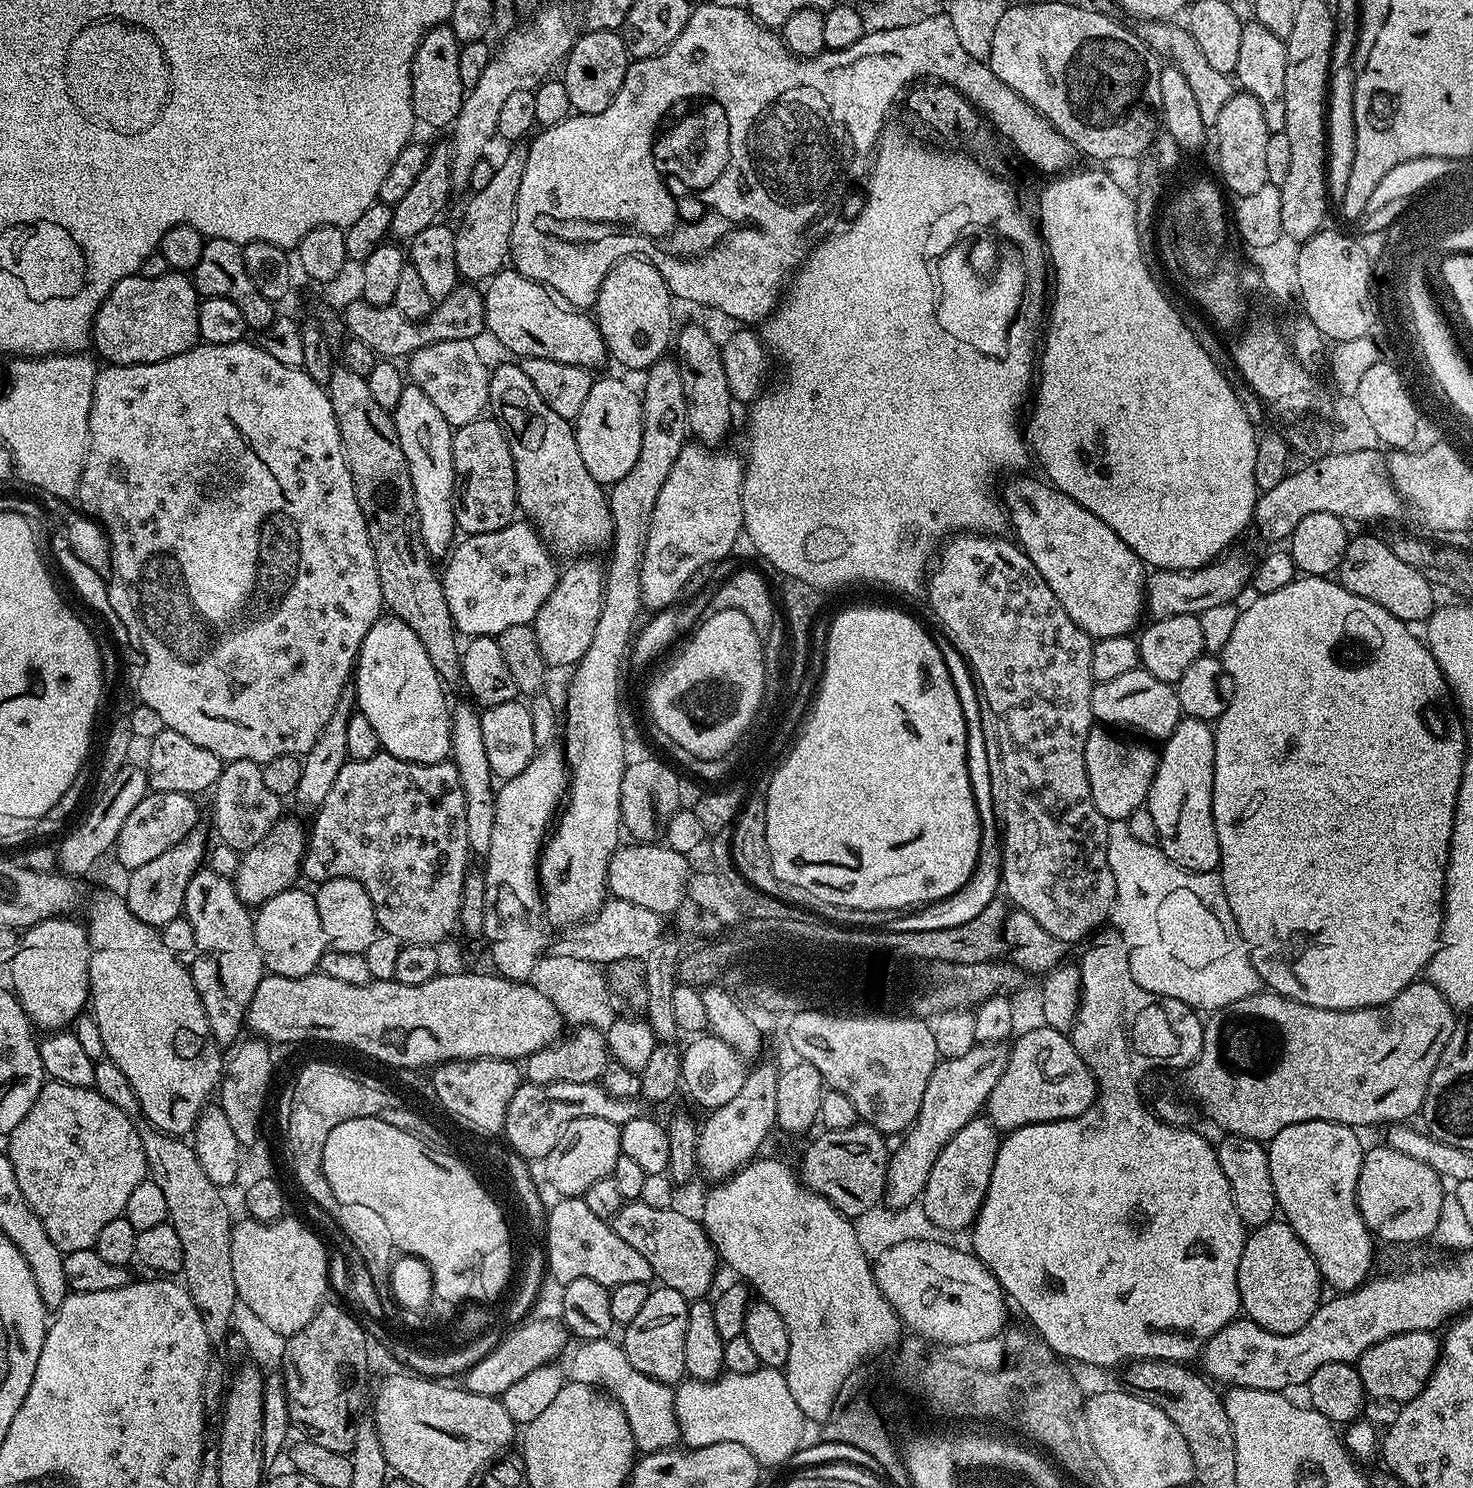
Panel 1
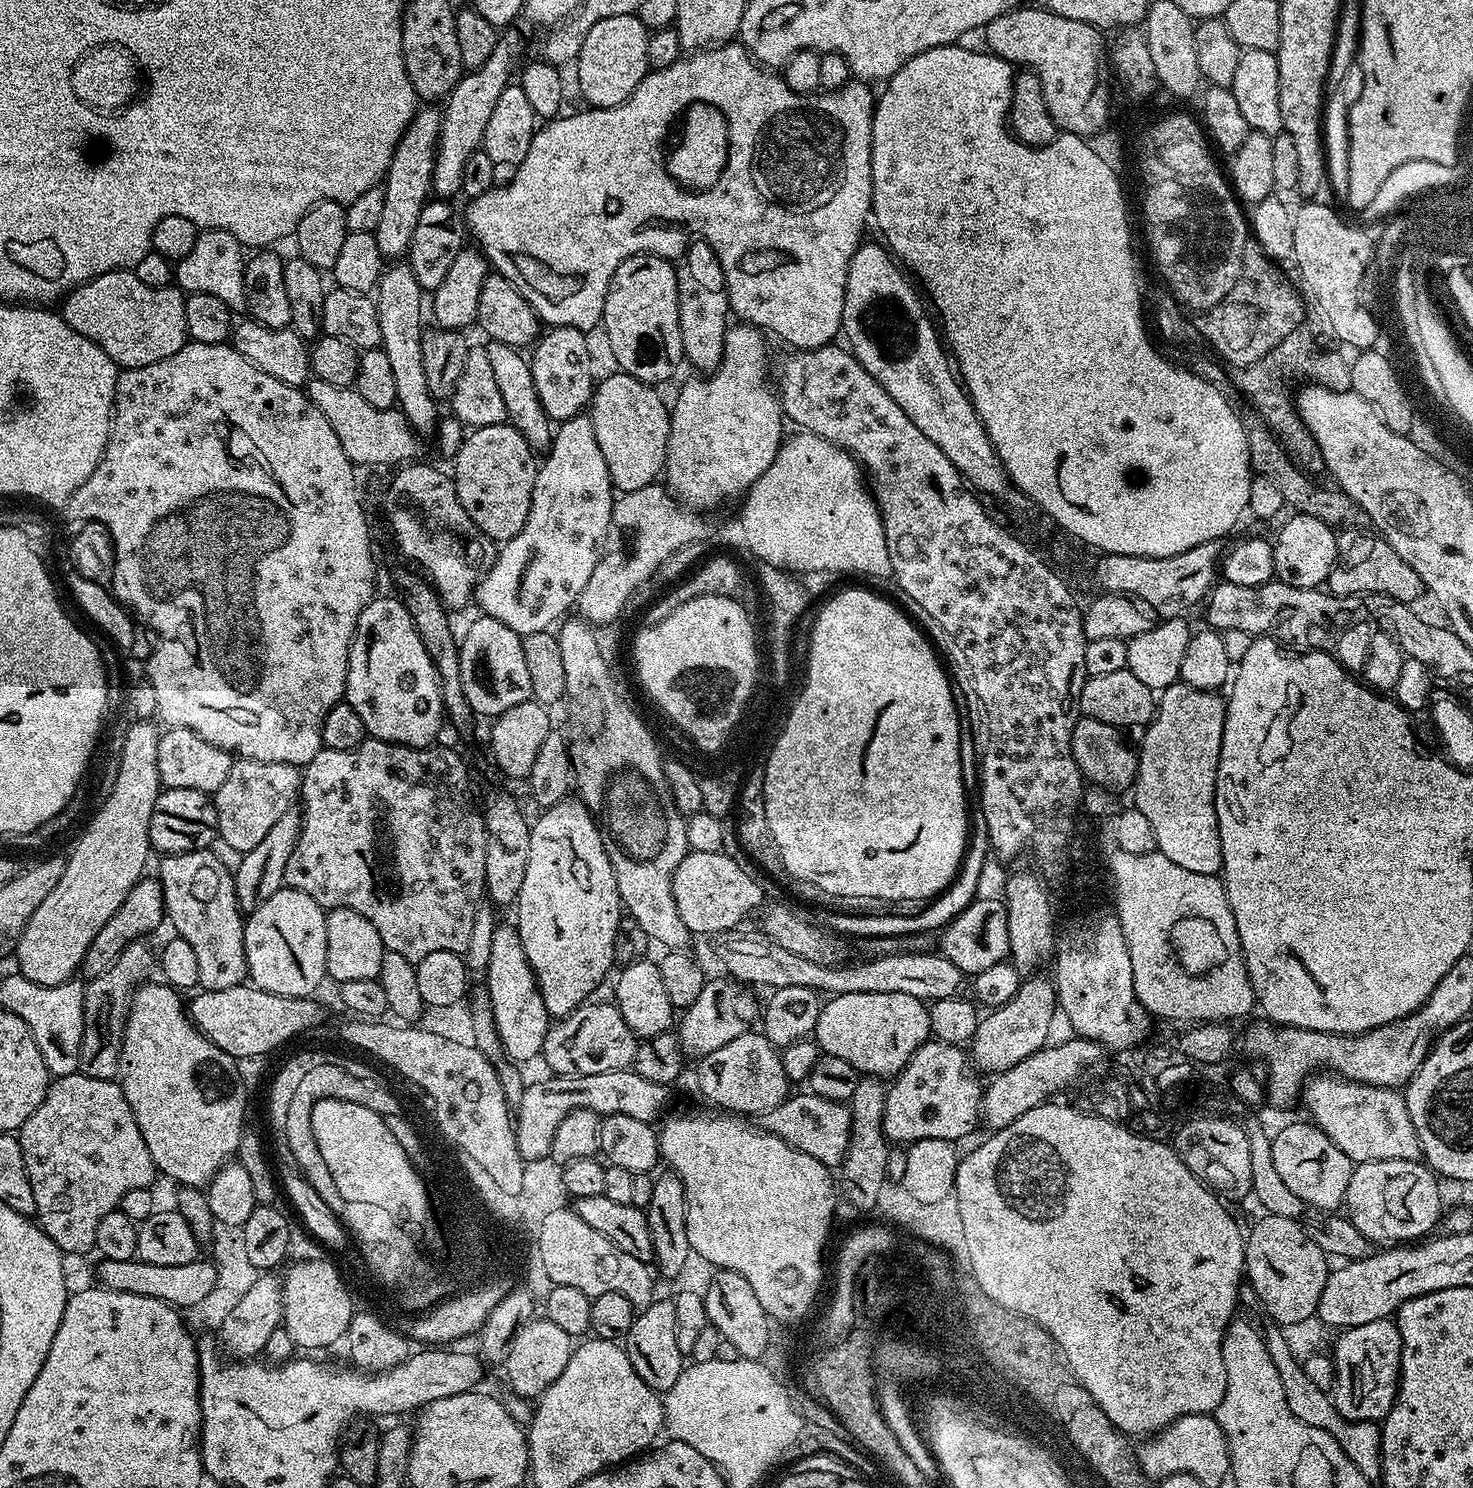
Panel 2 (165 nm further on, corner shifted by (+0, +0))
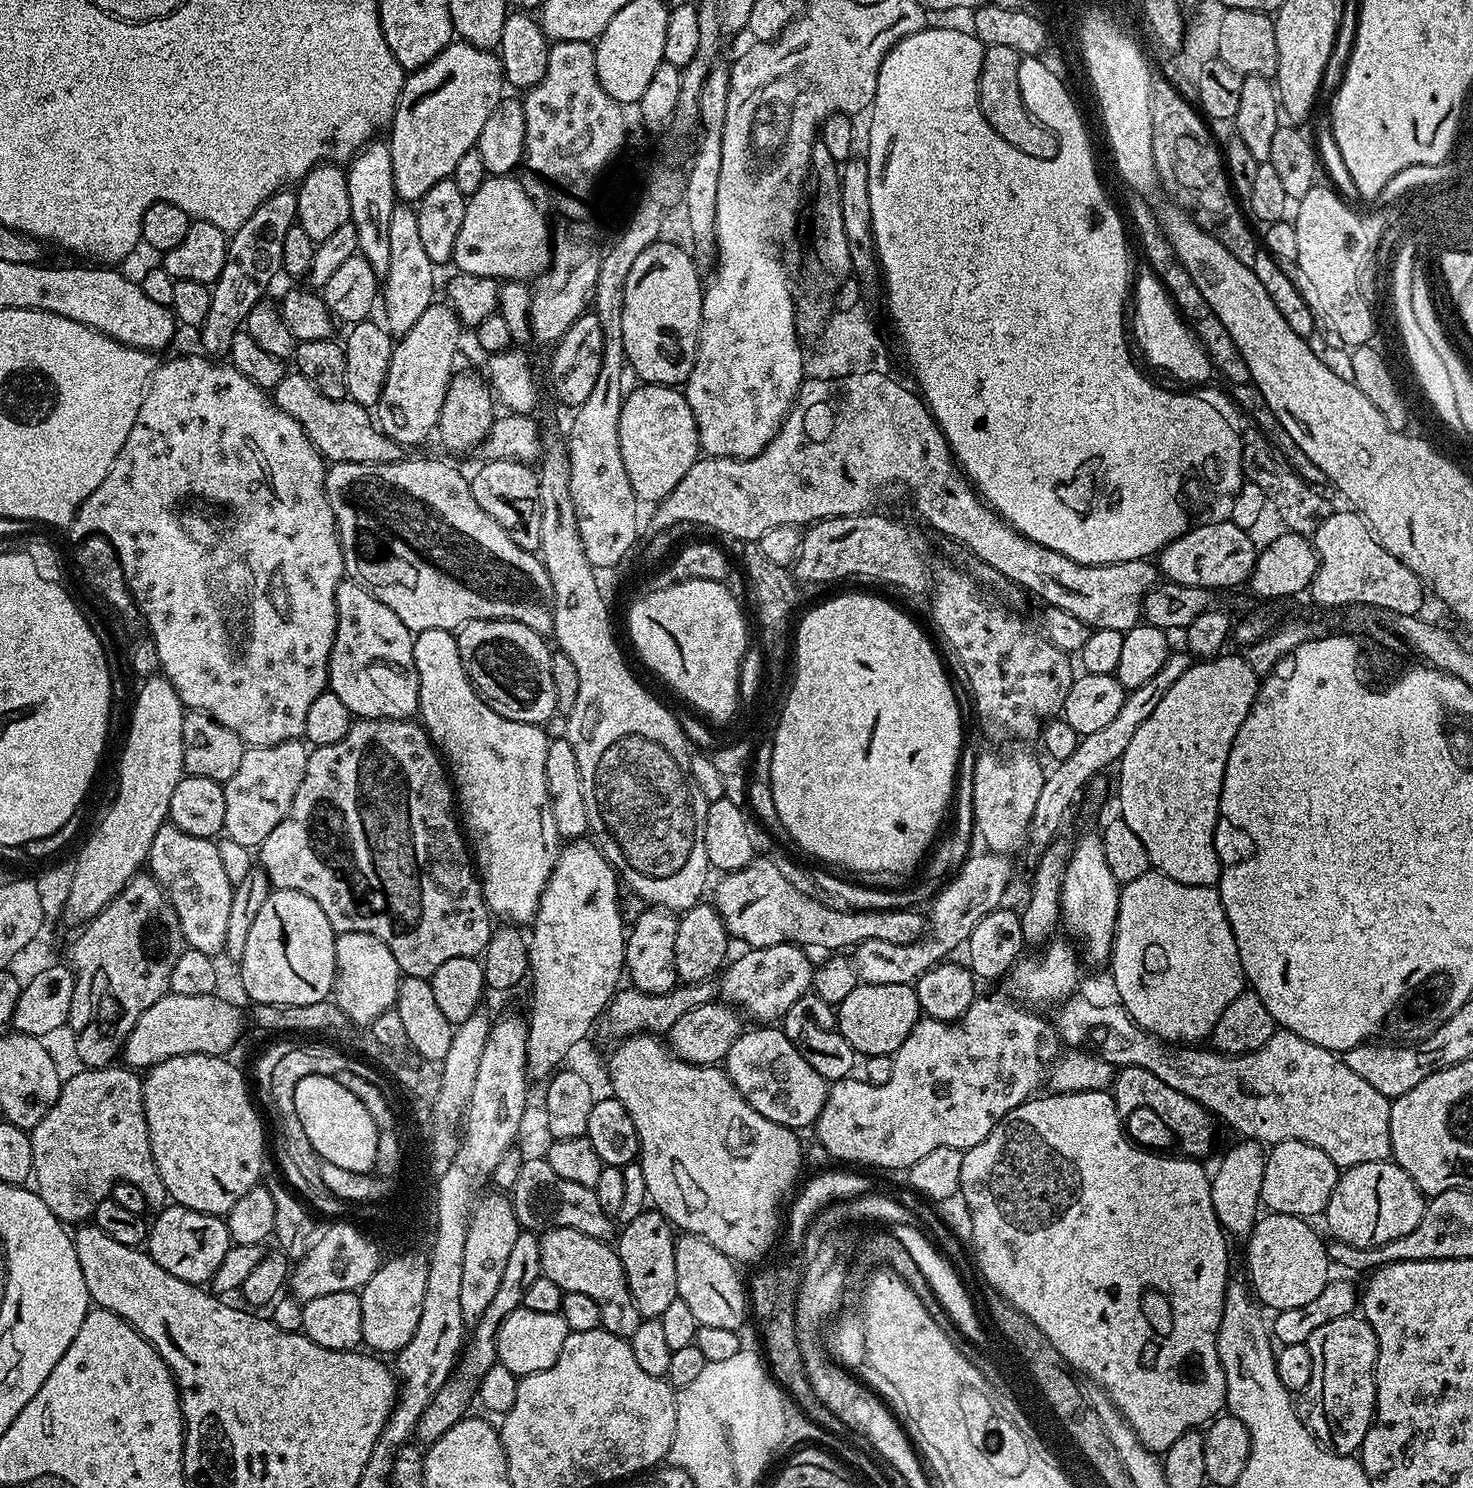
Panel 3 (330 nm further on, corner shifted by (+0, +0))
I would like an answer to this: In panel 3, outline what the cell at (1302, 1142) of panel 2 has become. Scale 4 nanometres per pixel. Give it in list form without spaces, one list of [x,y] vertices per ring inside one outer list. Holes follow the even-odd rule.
[[[1287,1140],[1271,1145],[1270,1151],[1265,1155],[1265,1172],[1262,1174],[1260,1199],[1263,1207],[1268,1210],[1275,1209],[1276,1192],[1280,1192],[1279,1207],[1291,1216],[1313,1218],[1325,1211],[1328,1199],[1336,1185],[1338,1169],[1322,1150],[1310,1146],[1306,1142]]]

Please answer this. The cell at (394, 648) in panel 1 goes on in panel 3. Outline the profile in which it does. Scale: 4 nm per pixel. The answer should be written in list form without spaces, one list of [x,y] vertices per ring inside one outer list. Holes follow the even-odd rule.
[[[352,578],[341,580],[336,588],[336,637],[328,659],[328,688],[345,706],[353,717],[365,720],[410,720],[420,710],[420,683],[418,670],[414,666],[414,634],[363,584]]]

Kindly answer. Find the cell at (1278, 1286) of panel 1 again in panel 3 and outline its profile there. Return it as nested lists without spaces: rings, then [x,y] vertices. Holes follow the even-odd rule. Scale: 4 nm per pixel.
[[[1272,1210],[1259,1217],[1252,1232],[1246,1237],[1249,1276],[1247,1279],[1250,1281],[1250,1288],[1255,1299],[1263,1307],[1265,1304],[1266,1307],[1272,1308],[1271,1310],[1281,1312],[1282,1310],[1294,1310],[1294,1306],[1306,1306],[1306,1302],[1318,1298],[1318,1294],[1322,1294],[1322,1290],[1328,1285],[1330,1279],[1328,1249],[1325,1241],[1320,1241],[1319,1234],[1308,1224],[1311,1223],[1303,1216],[1291,1216],[1290,1213],[1283,1210]]]

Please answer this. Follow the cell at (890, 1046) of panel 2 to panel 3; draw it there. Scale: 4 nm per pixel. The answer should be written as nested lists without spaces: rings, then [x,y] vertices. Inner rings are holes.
[[[857,983],[850,994],[841,1000],[836,1014],[838,1031],[850,1042],[850,1046],[861,1057],[867,1058],[874,1055],[892,1056],[906,1042],[906,1038],[914,1030],[914,1026],[922,1018],[920,1003],[916,997],[916,989],[911,984],[866,984]]]

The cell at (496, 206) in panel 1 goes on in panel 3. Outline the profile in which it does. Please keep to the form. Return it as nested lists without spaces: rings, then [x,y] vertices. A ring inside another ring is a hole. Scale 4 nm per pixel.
[[[434,302],[422,313],[422,318],[395,341],[386,382],[380,400],[374,409],[374,419],[381,432],[401,446],[418,444],[436,432],[438,414],[446,399],[448,384],[452,381],[456,351],[460,348],[460,319],[447,303]]]

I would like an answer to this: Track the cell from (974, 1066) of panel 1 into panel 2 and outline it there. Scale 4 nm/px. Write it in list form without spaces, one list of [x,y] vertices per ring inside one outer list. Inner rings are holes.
[[[1041,974],[1021,979],[1018,994],[1001,1008],[993,1008],[981,1019],[970,1041],[970,1059],[981,1073],[999,1074],[1010,1070],[1022,1058],[1030,1058],[1049,1043],[1052,1032],[1052,1015],[1057,1015],[1056,985]]]

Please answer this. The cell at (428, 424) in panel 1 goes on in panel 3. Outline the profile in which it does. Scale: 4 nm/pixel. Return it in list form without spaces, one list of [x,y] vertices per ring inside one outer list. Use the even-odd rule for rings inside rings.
[[[397,202],[394,206],[394,214],[390,214],[390,266],[382,278],[382,308],[384,304],[383,323],[386,325],[389,333],[393,337],[399,338],[404,336],[418,318],[422,318],[422,313],[434,303],[432,296],[436,292],[436,272],[437,265],[430,262],[430,257],[426,254],[426,249],[422,243],[422,238],[418,231],[418,218],[416,209],[411,203]]]

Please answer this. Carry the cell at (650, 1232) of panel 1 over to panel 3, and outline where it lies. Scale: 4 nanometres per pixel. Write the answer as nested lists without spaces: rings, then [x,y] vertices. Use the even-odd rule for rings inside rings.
[[[525,1159],[521,1166],[521,1170],[518,1171],[517,1181],[514,1182],[514,1186],[510,1191],[510,1199],[512,1202],[512,1208],[516,1211],[516,1220],[520,1223],[521,1229],[524,1230],[547,1230],[550,1228],[569,1228],[570,1230],[578,1230],[582,1234],[590,1234],[590,1238],[598,1238],[599,1240],[611,1241],[614,1236],[614,1228],[612,1232],[612,1224],[614,1225],[613,1217],[606,1214],[606,1210],[602,1210],[602,1206],[598,1203],[596,1197],[595,1188],[587,1188],[586,1186],[578,1186],[578,1182],[570,1182],[567,1178],[561,1178],[559,1174],[554,1174],[554,1170],[549,1166],[547,1159],[529,1160]]]

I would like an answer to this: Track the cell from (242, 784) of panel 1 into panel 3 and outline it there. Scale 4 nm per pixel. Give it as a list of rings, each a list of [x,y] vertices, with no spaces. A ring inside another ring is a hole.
[[[300,738],[257,748],[245,747],[238,770],[223,783],[226,794],[223,835],[227,839],[249,850],[259,849],[266,834],[286,818],[294,794],[298,794],[298,786],[302,786],[302,778],[306,778],[309,751],[309,745]]]

